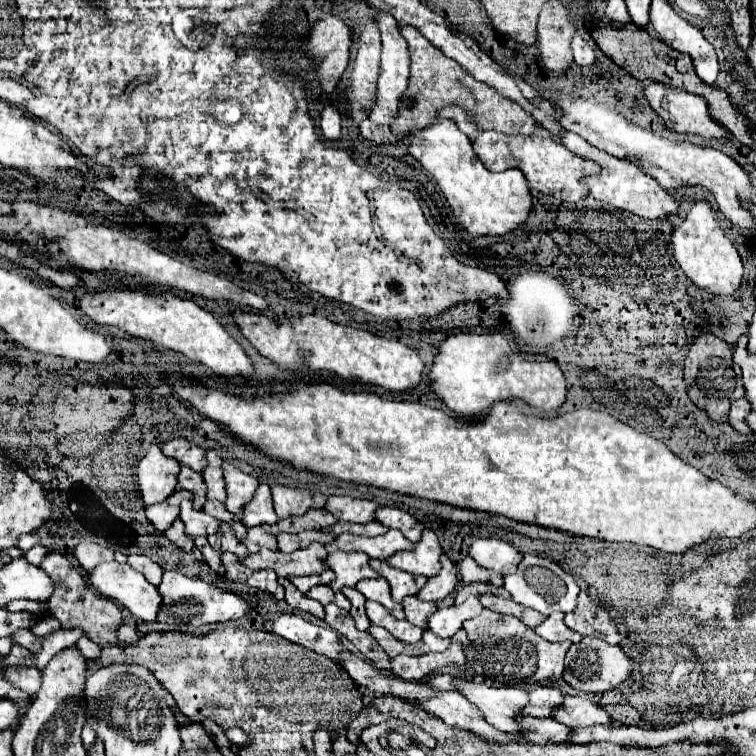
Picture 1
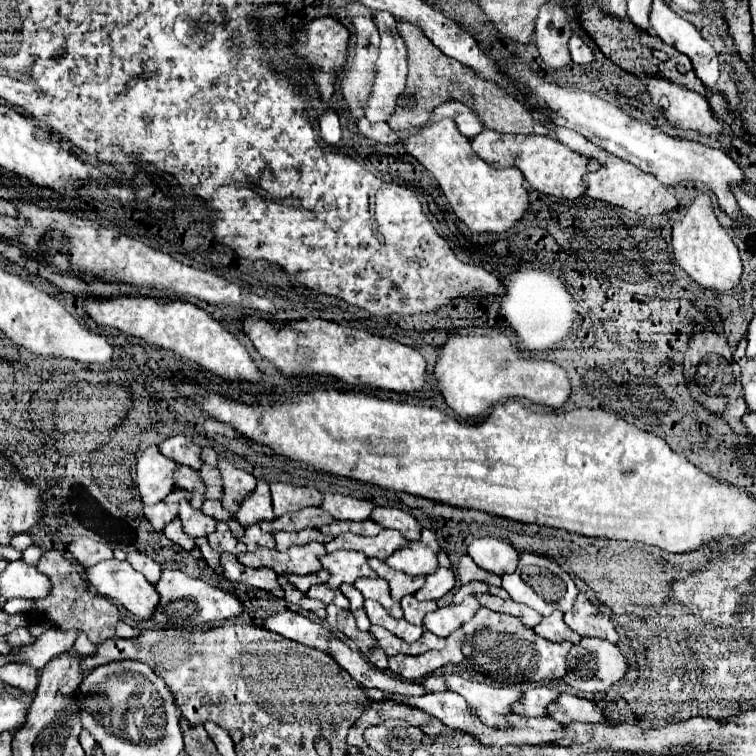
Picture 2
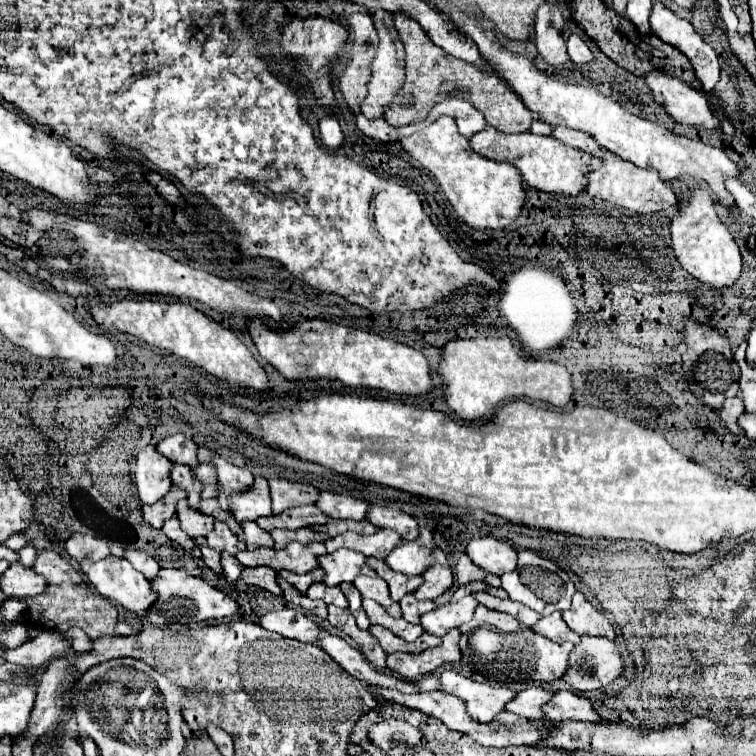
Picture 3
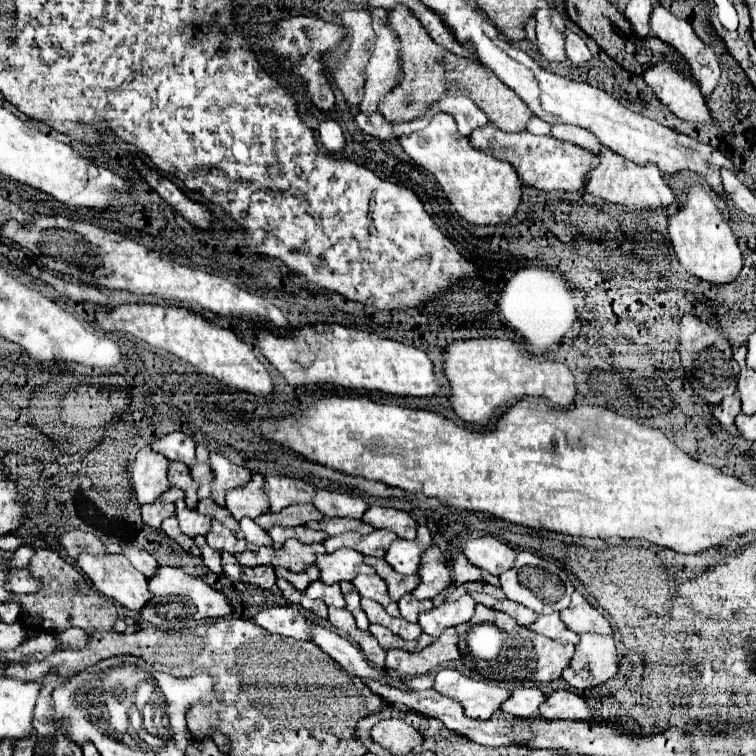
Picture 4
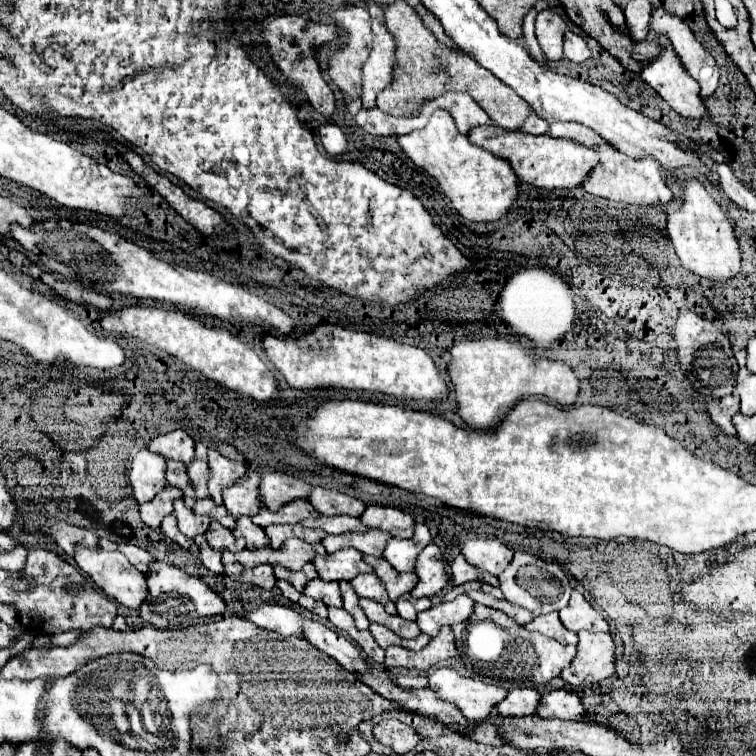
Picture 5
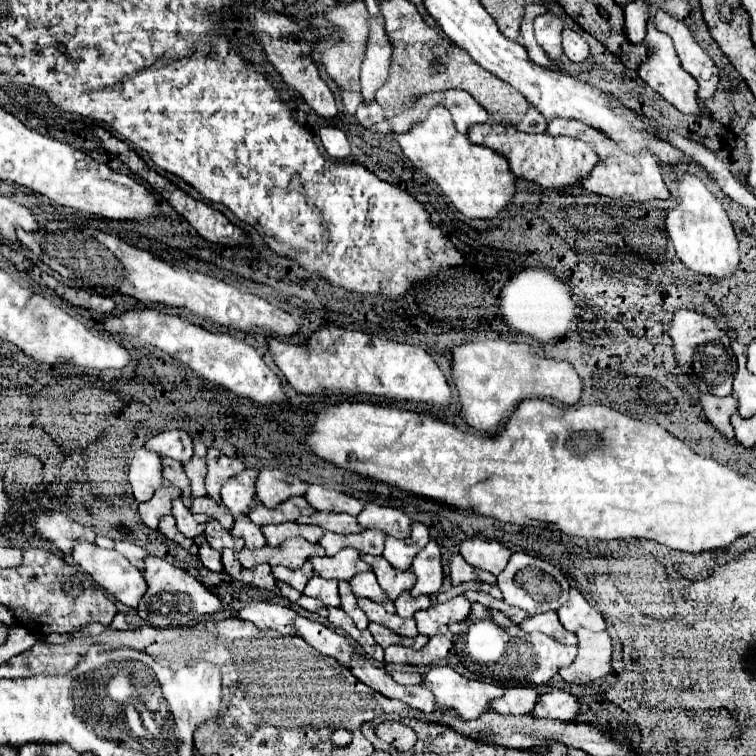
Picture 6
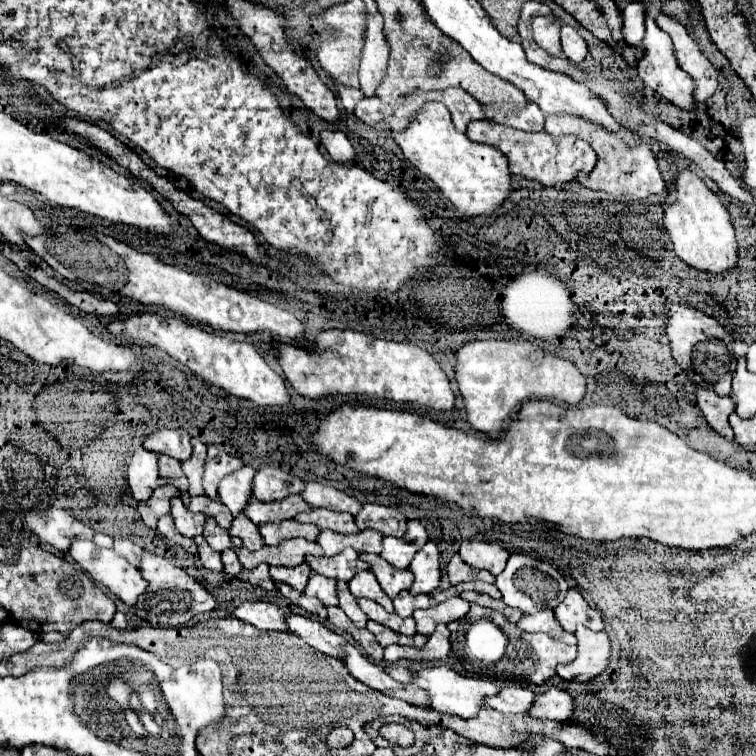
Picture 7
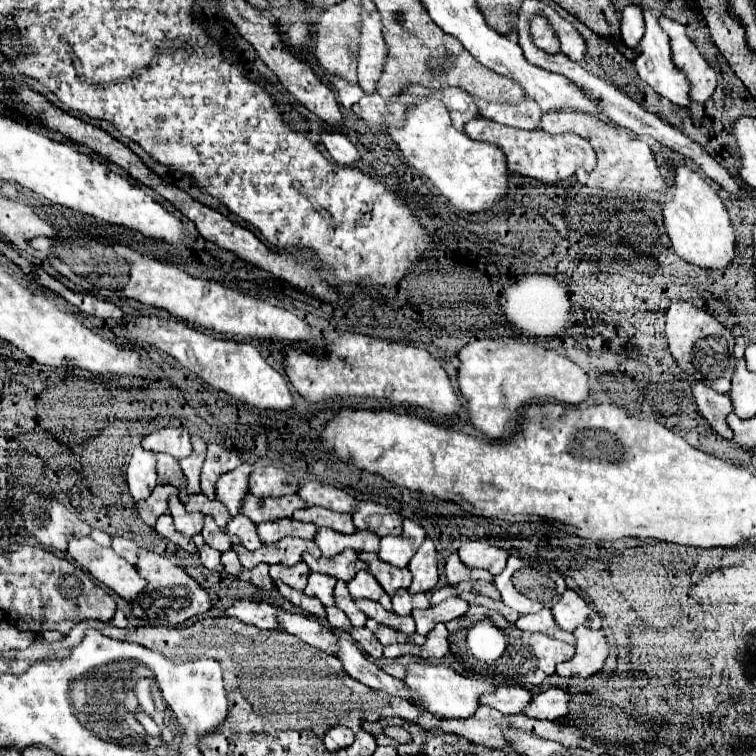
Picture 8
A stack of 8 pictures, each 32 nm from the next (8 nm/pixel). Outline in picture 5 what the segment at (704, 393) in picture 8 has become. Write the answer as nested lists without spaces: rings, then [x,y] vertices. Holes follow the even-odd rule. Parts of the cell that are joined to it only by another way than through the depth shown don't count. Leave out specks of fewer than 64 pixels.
[[[724,396],[722,400],[712,400],[712,398],[704,398],[706,400],[706,408],[710,418],[728,434],[728,436],[736,436],[736,428],[732,424],[732,416],[740,410],[740,400],[736,396]]]

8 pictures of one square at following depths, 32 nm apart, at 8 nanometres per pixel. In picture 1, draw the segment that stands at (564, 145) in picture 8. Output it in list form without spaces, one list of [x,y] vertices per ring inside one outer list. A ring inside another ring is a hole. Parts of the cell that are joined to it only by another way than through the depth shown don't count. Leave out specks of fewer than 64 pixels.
[[[486,130],[486,132],[480,132],[478,138],[474,140],[474,152],[480,158],[480,162],[492,172],[500,172],[508,168],[522,170],[530,188],[536,192],[556,196],[564,202],[578,202],[588,196],[588,188],[582,184],[582,178],[586,176],[586,168],[590,162],[572,154],[564,144],[552,138],[542,138],[536,134],[506,136],[494,130]]]

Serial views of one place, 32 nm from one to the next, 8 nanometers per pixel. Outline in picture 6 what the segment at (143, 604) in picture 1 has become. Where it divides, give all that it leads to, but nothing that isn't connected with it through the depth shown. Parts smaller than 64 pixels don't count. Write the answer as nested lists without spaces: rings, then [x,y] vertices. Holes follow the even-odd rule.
[[[84,540],[76,542],[74,544],[74,552],[72,552],[72,558],[74,562],[88,574],[92,576],[92,580],[102,586],[108,594],[112,594],[118,602],[130,606],[130,608],[136,608],[140,598],[144,596],[146,592],[146,580],[144,580],[144,574],[134,568],[120,552],[116,550],[104,550],[104,548],[98,548],[96,544],[88,544]]]

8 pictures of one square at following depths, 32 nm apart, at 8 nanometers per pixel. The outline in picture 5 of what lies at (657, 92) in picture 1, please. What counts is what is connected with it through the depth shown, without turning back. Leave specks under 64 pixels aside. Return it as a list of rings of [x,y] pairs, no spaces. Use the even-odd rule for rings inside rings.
[[[652,30],[648,32],[646,38],[660,42],[662,52],[660,52],[660,56],[658,56],[656,60],[652,60],[648,66],[644,66],[644,70],[642,70],[642,74],[640,74],[642,80],[644,80],[652,90],[656,90],[658,96],[660,96],[664,102],[668,102],[668,106],[670,106],[674,112],[678,112],[682,118],[706,120],[706,118],[708,118],[708,112],[706,112],[704,100],[700,98],[700,86],[696,84],[696,80],[692,80],[692,76],[688,76],[688,72],[684,70],[682,62],[680,62],[678,56],[676,56],[672,44],[670,44],[664,36],[658,36],[658,34],[652,32]]]

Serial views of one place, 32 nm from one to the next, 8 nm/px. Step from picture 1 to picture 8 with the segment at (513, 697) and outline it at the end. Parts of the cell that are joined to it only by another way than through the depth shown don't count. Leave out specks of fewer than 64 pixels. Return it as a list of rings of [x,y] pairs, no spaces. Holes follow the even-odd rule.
[[[410,658],[410,662],[406,664],[406,680],[404,684],[414,690],[420,698],[416,700],[416,706],[420,706],[422,710],[428,710],[440,718],[468,718],[474,716],[476,708],[480,706],[480,696],[486,692],[494,692],[496,686],[490,680],[478,680],[478,678],[466,678],[460,676],[458,672],[454,672],[448,666],[432,666],[432,664],[420,664],[416,660]]]

